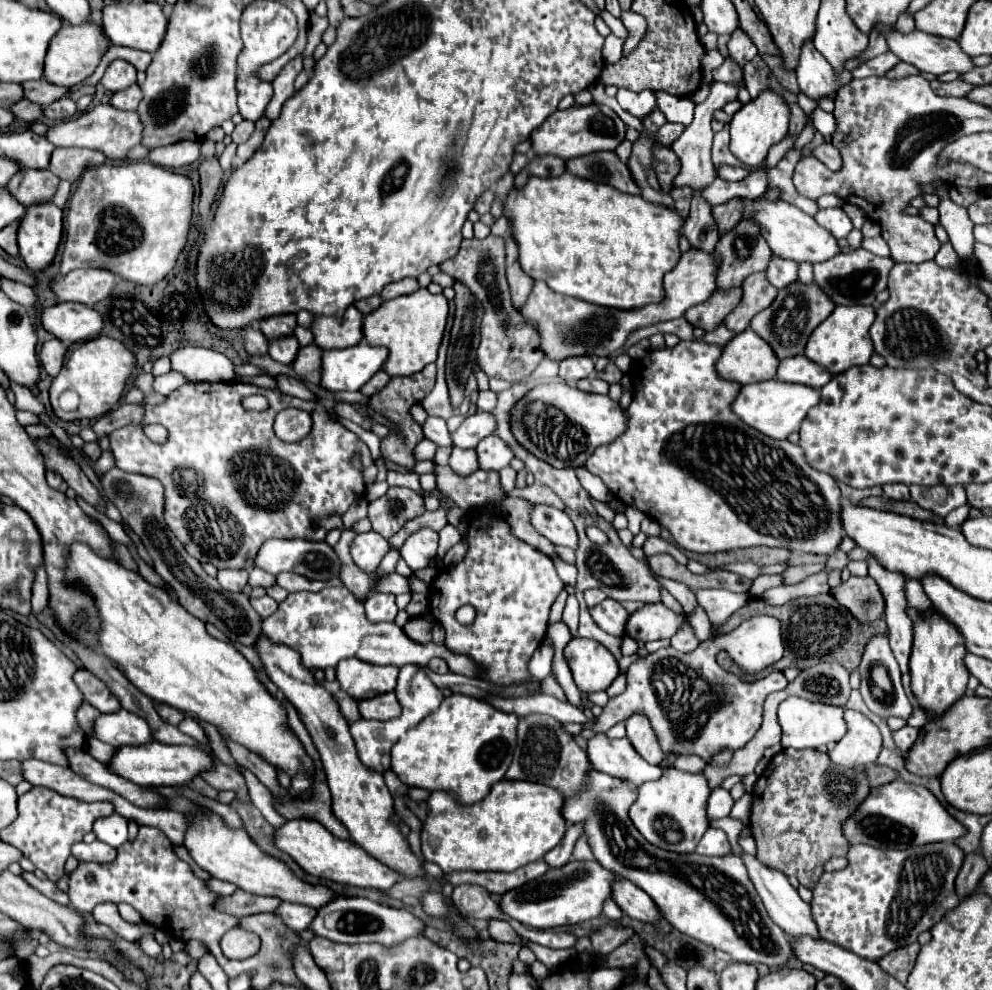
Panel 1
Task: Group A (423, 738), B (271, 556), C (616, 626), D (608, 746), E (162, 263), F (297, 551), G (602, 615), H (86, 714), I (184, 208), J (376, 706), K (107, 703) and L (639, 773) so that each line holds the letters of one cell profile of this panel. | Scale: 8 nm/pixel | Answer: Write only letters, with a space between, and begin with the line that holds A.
A
B F
C G
D L
E I
H
J
K

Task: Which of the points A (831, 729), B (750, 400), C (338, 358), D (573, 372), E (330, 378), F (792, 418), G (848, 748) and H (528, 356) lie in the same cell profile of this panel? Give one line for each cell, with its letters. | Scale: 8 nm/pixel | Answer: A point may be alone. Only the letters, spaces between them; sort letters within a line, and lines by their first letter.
A
B F
C E
D
G
H

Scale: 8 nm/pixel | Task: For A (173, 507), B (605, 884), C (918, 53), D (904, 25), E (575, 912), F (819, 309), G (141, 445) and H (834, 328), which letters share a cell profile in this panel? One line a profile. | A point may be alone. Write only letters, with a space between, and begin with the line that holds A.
A G
B E
C
D
F
H

